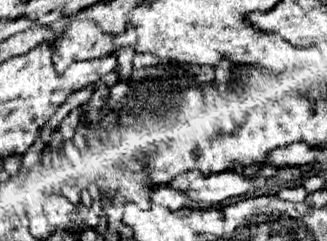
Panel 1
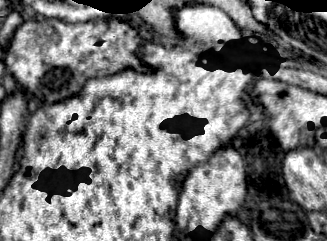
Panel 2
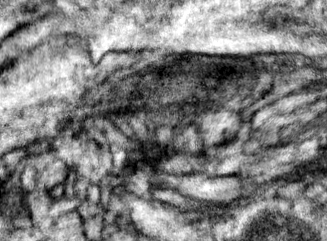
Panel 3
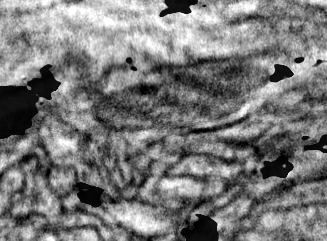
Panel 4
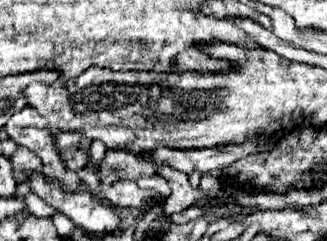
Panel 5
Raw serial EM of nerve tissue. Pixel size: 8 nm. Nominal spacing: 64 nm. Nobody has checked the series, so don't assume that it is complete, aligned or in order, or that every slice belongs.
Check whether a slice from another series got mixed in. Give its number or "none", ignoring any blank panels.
2

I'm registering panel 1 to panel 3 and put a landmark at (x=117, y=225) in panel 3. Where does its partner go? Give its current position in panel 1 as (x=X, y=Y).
(x=109, y=232)

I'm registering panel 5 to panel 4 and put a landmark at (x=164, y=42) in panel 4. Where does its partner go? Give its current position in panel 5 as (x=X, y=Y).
(x=151, y=50)

